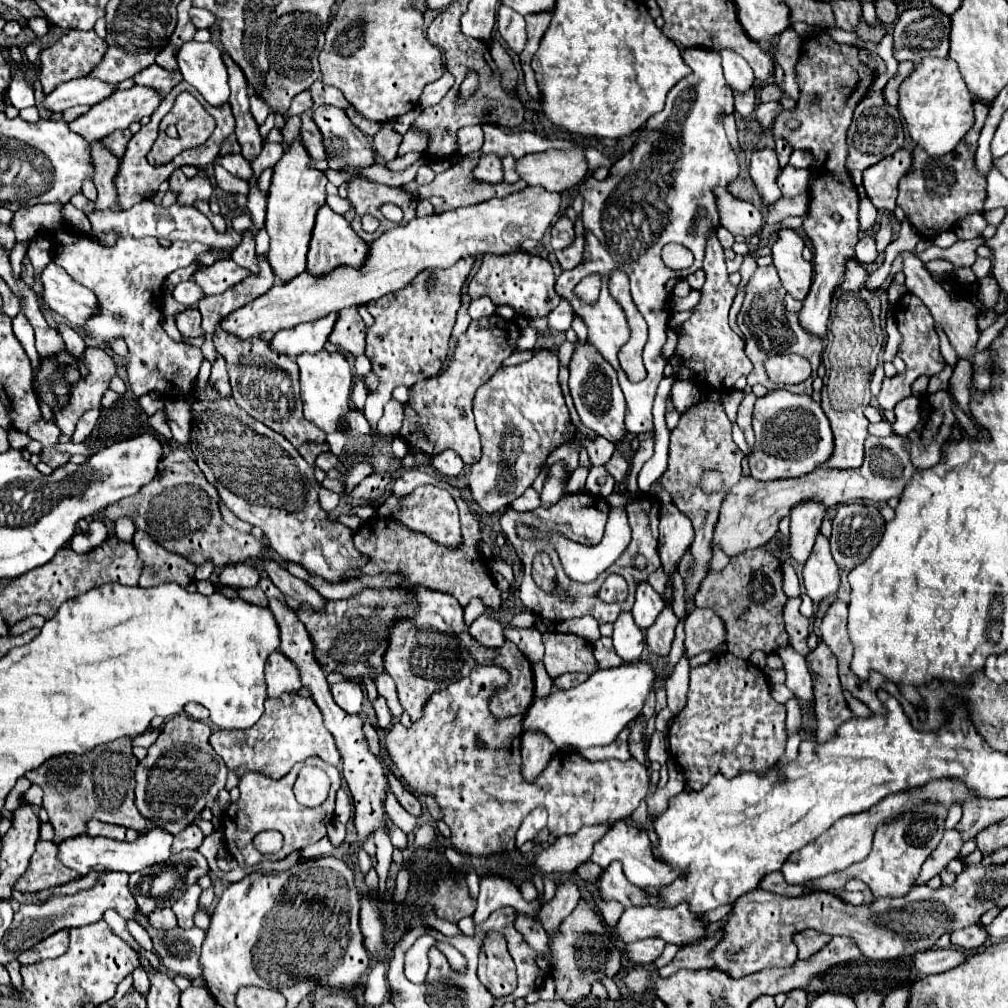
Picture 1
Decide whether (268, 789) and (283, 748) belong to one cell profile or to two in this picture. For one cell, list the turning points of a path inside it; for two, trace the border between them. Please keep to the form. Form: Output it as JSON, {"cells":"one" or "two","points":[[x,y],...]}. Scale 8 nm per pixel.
{"cells":"two","points":[[240,779],[246,773],[256,772],[267,776],[267,778],[278,780],[282,777],[285,777],[295,764],[305,761],[307,758],[309,758]]}

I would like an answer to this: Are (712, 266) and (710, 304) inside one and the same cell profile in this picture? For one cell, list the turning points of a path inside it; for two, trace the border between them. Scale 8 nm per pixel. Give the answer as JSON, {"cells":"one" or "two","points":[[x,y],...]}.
{"cells":"one","points":[[709,304]]}

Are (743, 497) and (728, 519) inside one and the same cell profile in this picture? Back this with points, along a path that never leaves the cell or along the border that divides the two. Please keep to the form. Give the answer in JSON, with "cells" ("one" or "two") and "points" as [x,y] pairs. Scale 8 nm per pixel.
{"cells":"one","points":[[738,509]]}

